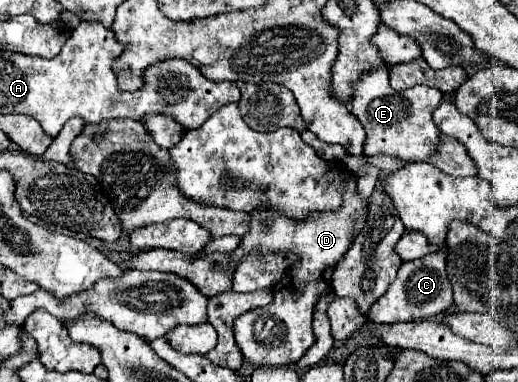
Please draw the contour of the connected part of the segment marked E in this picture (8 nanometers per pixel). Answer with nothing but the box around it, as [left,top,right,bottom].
[352,65,442,161]

